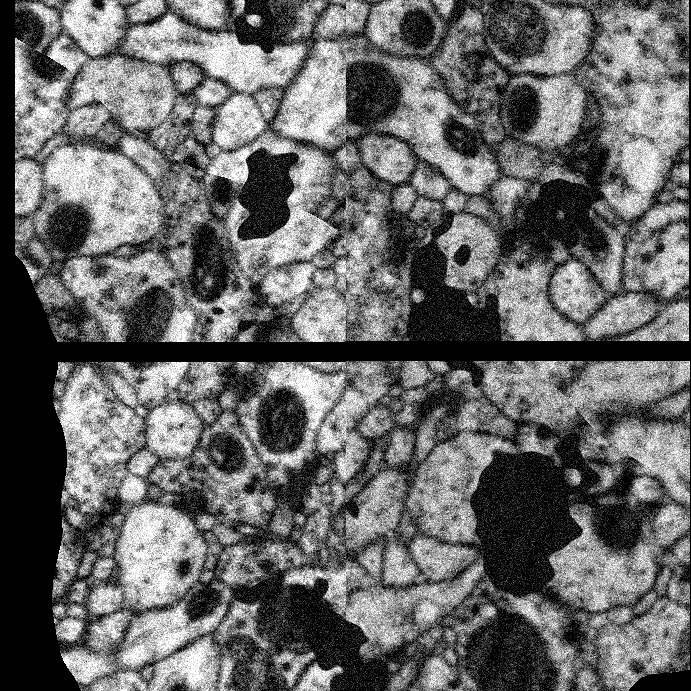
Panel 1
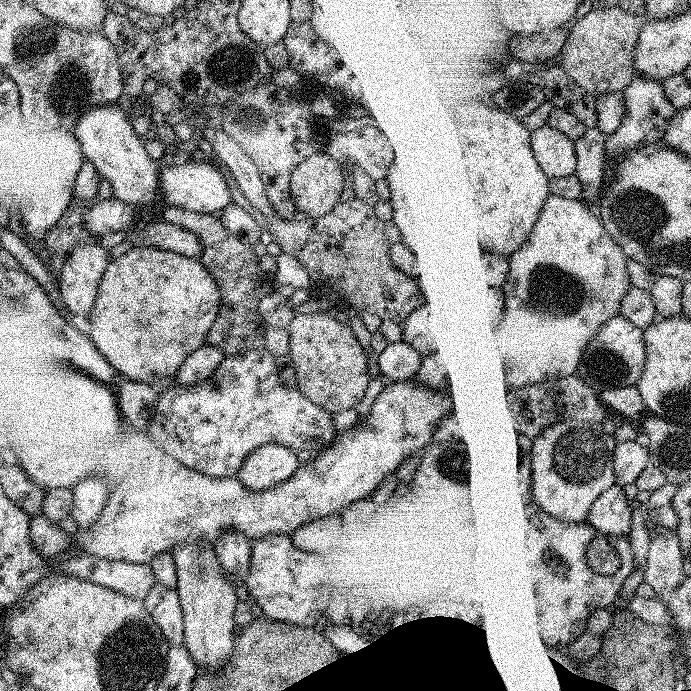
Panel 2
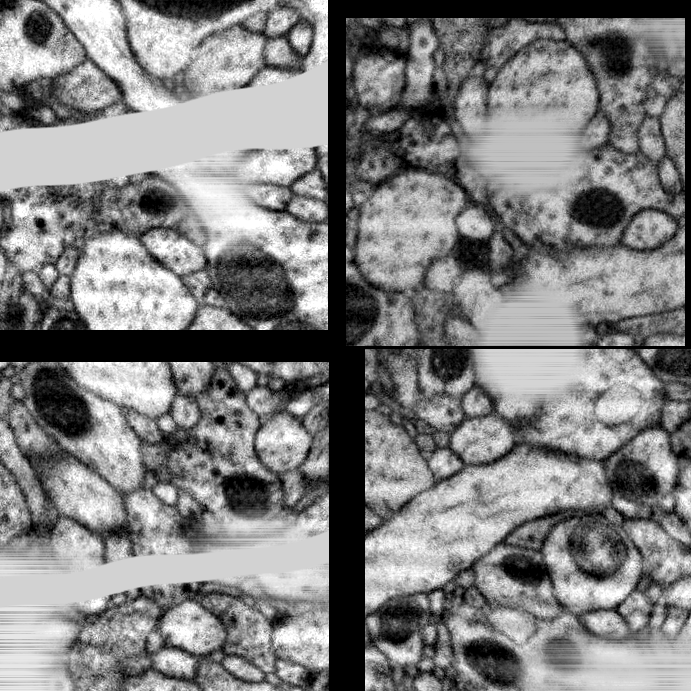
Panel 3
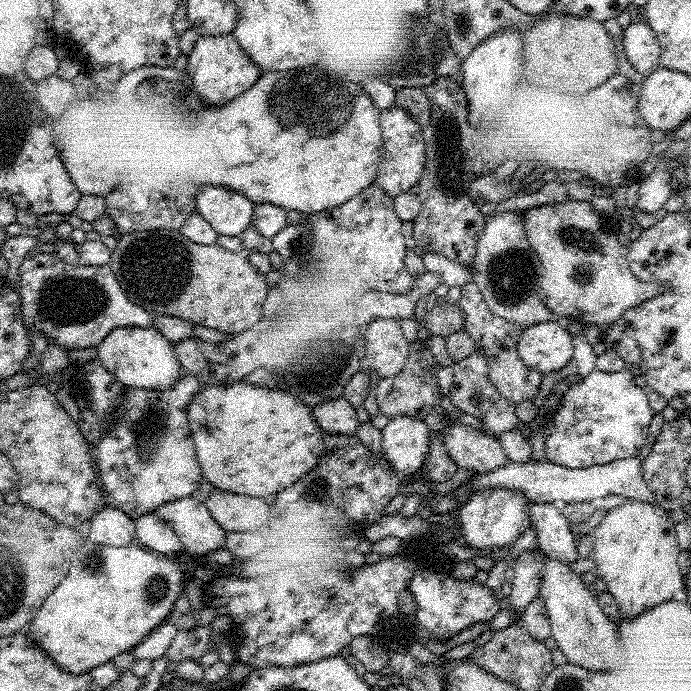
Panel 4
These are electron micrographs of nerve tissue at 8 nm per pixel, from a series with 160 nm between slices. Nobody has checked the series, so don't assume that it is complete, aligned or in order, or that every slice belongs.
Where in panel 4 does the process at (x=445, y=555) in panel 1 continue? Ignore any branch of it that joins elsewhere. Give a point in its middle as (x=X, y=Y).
(x=236, y=512)

